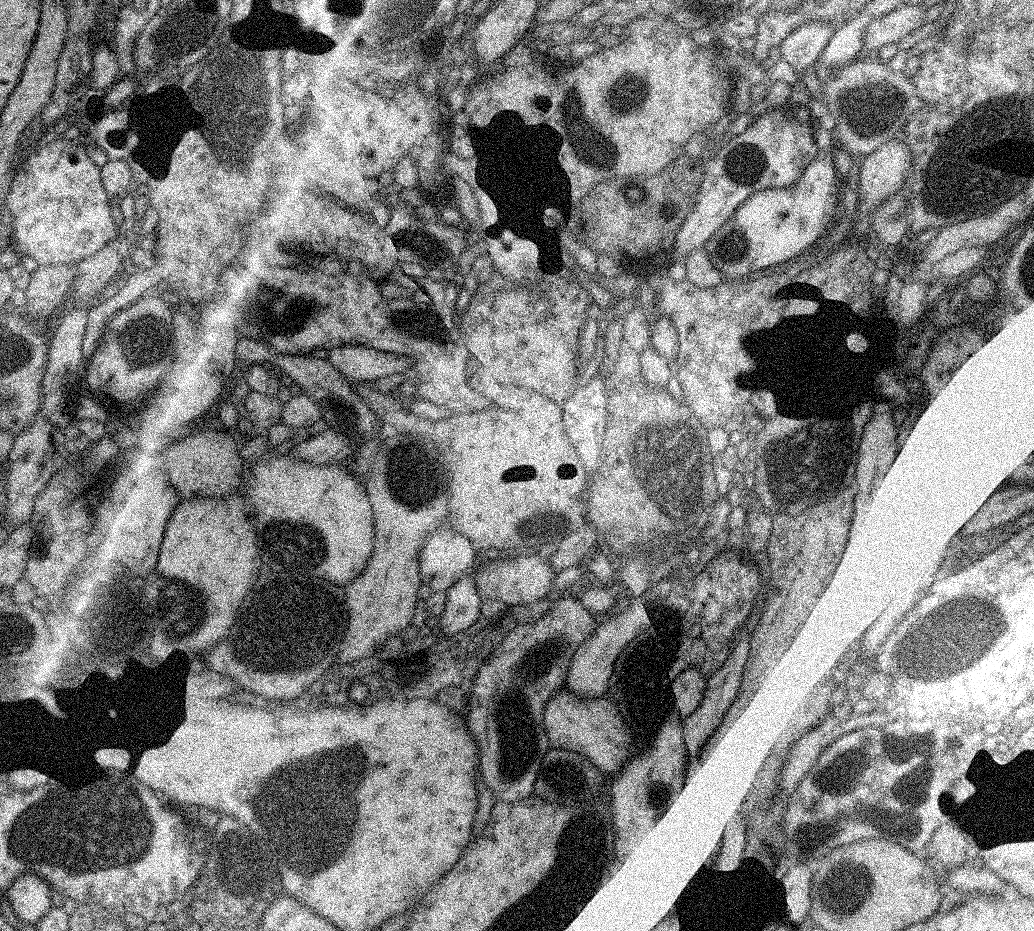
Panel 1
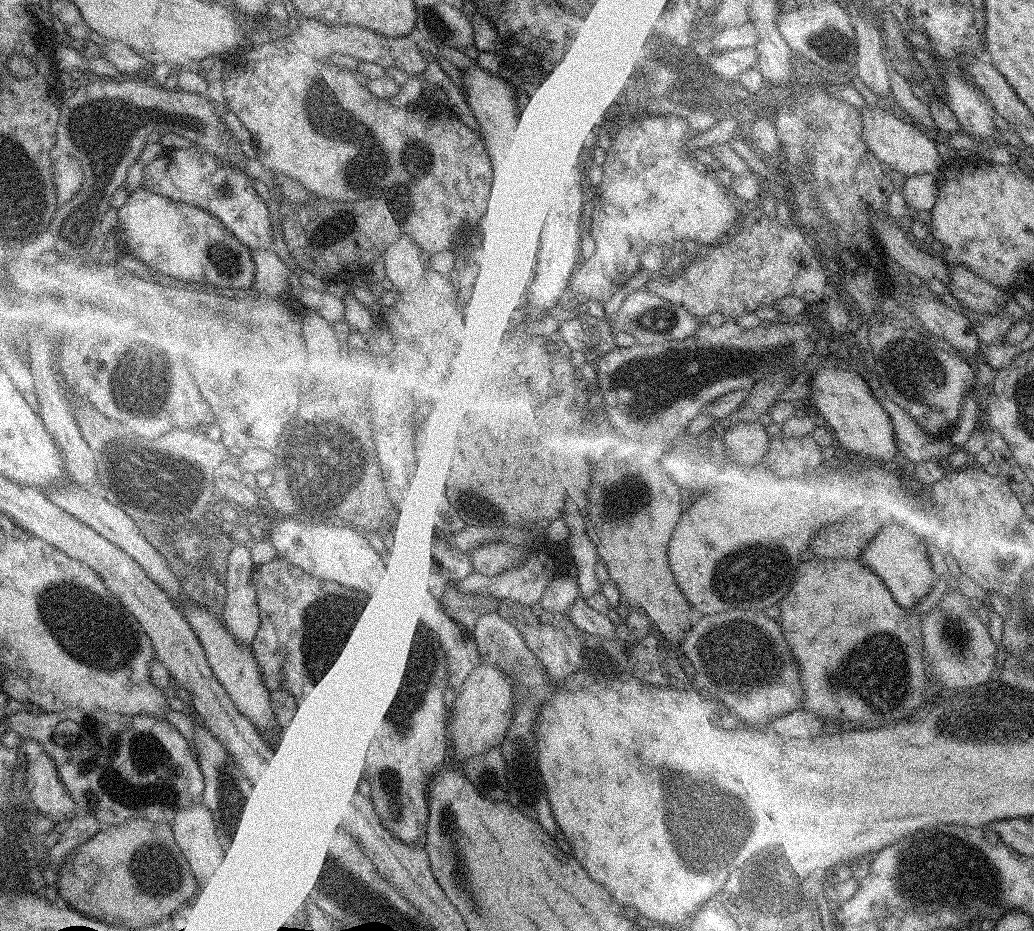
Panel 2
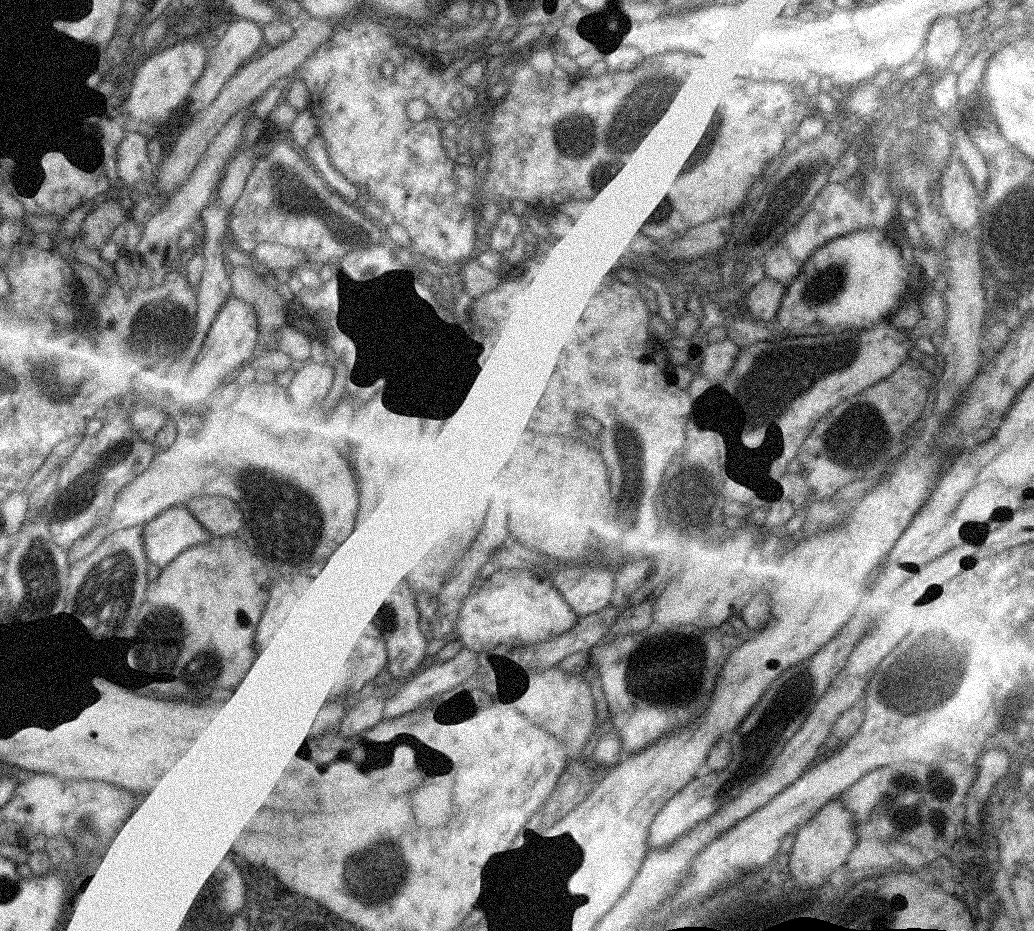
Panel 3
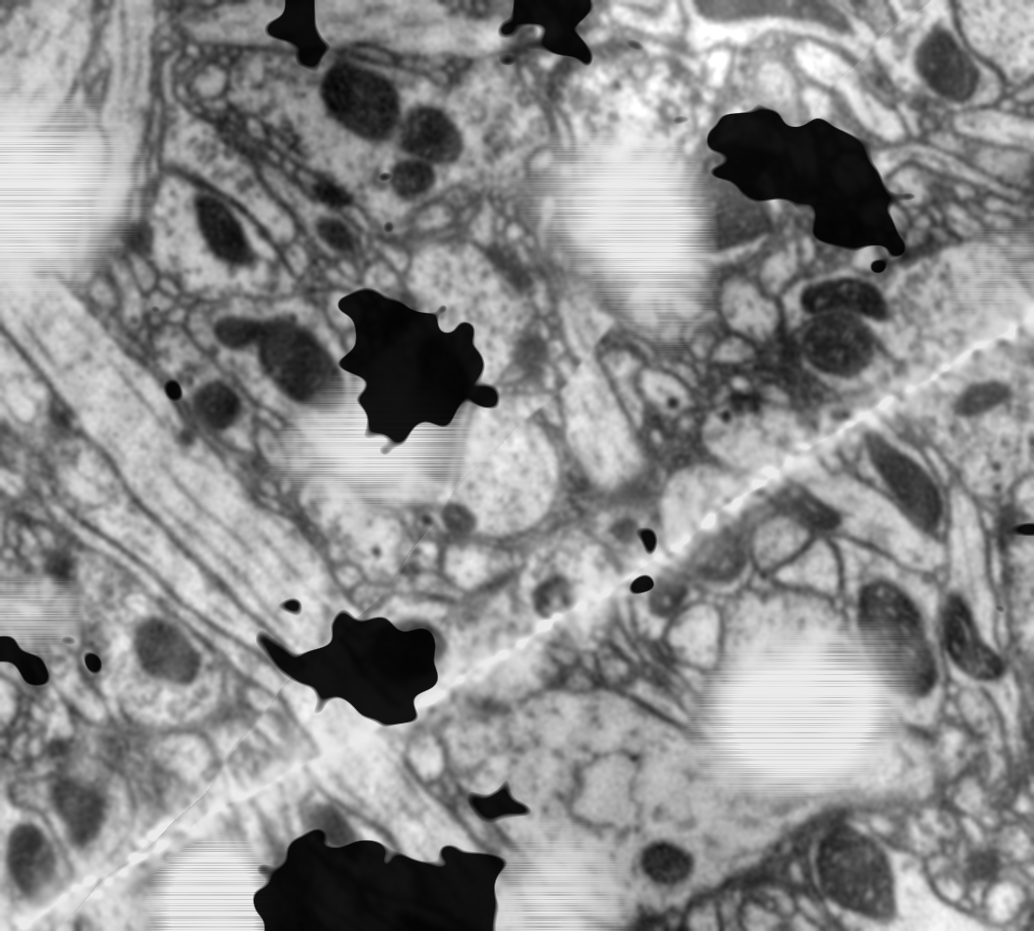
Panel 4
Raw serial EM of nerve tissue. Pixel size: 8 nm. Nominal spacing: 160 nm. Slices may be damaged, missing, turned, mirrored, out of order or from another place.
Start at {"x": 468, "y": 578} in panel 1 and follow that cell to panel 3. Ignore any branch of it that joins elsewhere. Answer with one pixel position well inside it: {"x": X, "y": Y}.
{"x": 439, "y": 678}

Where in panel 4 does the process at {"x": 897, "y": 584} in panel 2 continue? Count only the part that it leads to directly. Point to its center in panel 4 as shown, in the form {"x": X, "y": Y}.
{"x": 815, "y": 569}

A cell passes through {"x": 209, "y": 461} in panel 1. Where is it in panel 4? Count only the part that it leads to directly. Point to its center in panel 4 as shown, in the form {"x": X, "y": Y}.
{"x": 779, "y": 539}

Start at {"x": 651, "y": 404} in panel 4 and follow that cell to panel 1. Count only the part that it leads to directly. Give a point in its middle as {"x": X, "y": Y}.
{"x": 300, "y": 413}

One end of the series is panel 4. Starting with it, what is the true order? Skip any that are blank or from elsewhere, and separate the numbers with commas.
4, 3, 2, 1

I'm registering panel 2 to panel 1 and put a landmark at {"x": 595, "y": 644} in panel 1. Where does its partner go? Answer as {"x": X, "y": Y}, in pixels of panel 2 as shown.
{"x": 450, "y": 639}

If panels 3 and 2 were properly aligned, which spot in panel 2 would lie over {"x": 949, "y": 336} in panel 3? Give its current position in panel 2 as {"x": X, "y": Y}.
{"x": 68, "y": 285}

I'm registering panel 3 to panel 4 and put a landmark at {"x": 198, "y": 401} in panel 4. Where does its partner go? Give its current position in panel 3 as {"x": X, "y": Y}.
{"x": 876, "y": 433}

